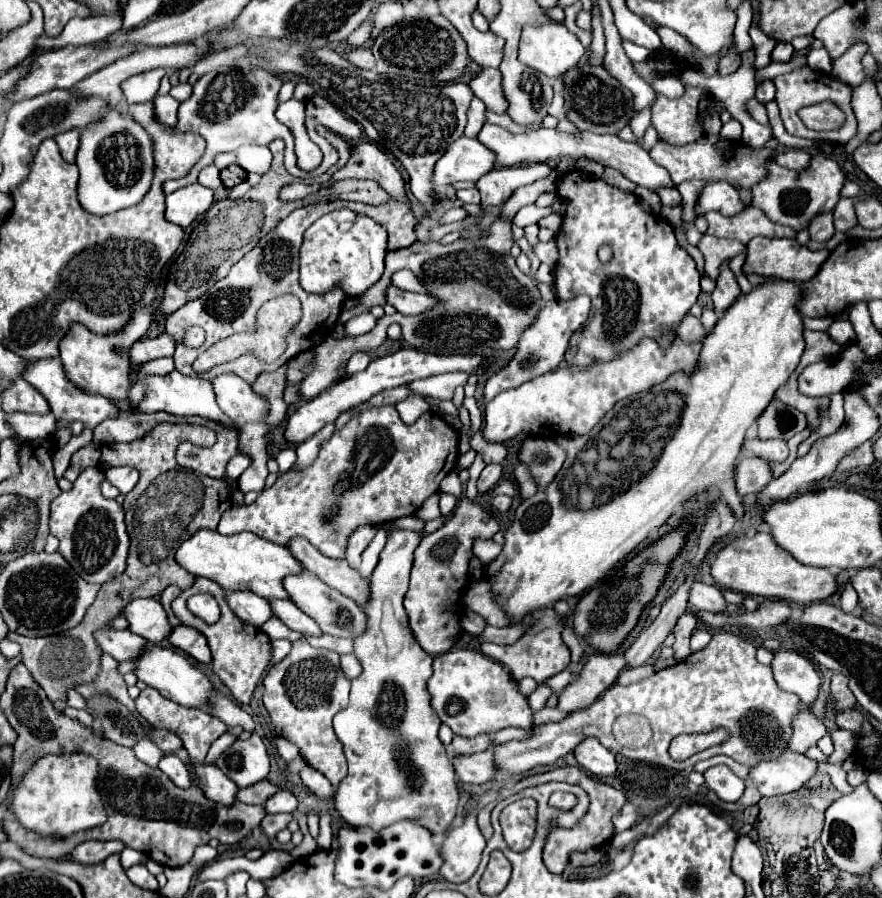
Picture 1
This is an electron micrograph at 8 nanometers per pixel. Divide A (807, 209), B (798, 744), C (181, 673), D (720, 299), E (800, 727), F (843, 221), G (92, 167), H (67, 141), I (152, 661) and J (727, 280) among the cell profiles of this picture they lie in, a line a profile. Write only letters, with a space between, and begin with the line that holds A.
A
B E
C I
D J
F
G
H

